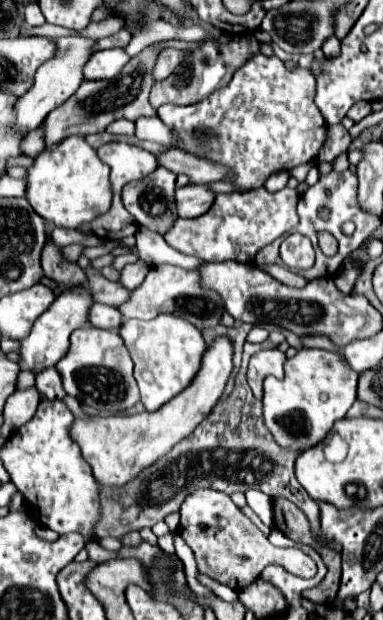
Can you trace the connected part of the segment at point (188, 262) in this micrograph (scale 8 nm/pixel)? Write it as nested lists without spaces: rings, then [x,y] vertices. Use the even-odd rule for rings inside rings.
[[[139,227],[135,237],[137,237],[135,247],[137,247],[139,259],[151,267],[161,265],[161,263],[171,263],[171,265],[177,265],[183,269],[197,269],[197,267],[201,267],[201,263],[207,263],[203,259],[195,259],[191,255],[185,255],[185,253],[169,247],[161,235],[157,235],[145,227]]]

